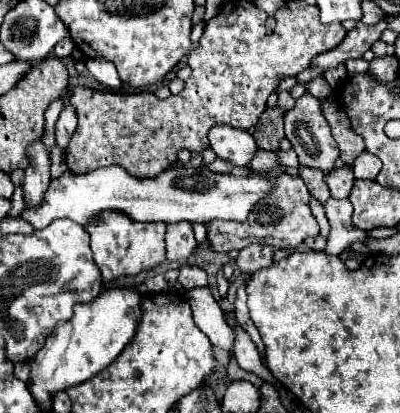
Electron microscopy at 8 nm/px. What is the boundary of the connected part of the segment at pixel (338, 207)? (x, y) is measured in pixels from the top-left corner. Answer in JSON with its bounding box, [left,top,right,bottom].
[324,199,366,255]

